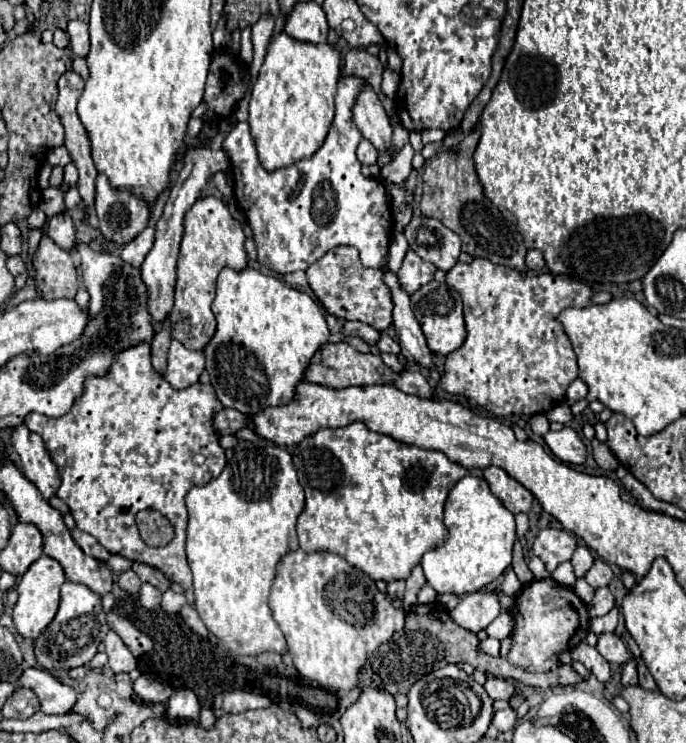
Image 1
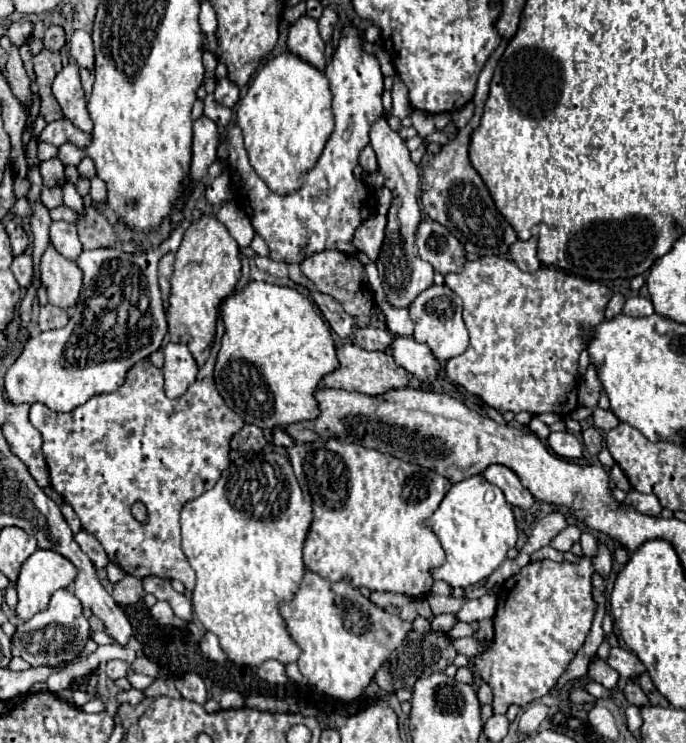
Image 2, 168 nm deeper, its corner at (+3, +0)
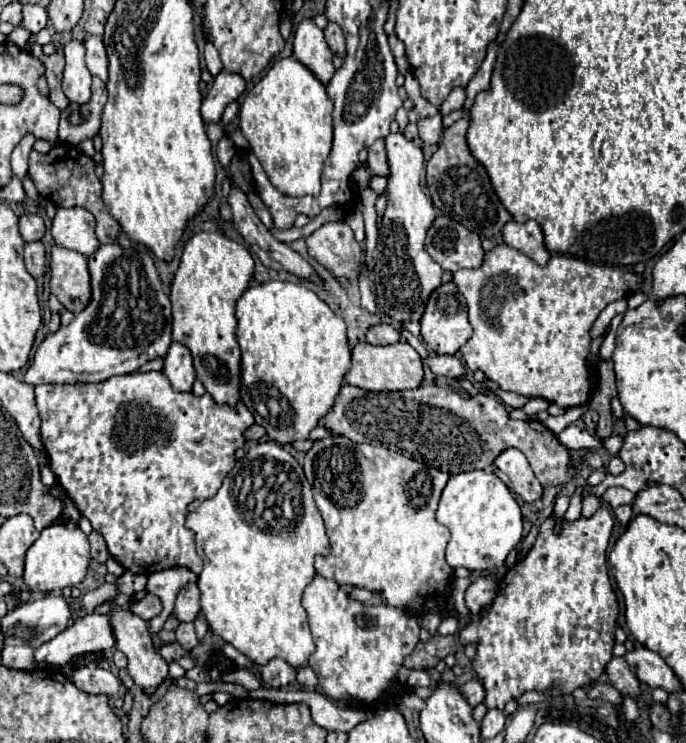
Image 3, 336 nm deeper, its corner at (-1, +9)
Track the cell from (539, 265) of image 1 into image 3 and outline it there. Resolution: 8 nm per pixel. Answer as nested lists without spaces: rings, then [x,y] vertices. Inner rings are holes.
[[[512,220],[504,226],[502,236],[504,236],[504,242],[510,248],[530,256],[538,266],[546,266],[546,262],[550,258],[550,252],[544,246],[542,228],[534,220],[528,220],[524,224]]]

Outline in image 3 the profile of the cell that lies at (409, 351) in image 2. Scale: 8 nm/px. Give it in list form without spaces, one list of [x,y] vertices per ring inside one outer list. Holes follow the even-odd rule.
[[[430,352],[426,358],[422,358],[424,366],[428,366],[436,376],[448,376],[448,378],[460,378],[464,374],[464,366],[460,358],[448,356],[448,354],[436,354]]]

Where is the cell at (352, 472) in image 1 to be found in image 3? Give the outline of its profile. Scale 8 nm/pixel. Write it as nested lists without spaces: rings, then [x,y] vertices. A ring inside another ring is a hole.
[[[346,436],[316,440],[304,456],[304,474],[312,486],[316,506],[324,518],[326,536],[330,540],[330,554],[316,558],[316,572],[324,578],[336,580],[342,586],[352,584],[372,592],[380,592],[384,602],[390,606],[400,606],[414,614],[436,612],[444,616],[446,602],[440,600],[448,592],[452,574],[452,568],[444,560],[450,532],[446,526],[436,522],[434,512],[450,476],[388,448],[350,444]]]

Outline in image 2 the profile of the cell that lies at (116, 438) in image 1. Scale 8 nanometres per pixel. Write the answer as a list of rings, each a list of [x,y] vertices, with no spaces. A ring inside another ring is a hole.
[[[146,359],[144,361],[140,361],[140,363],[136,363],[132,369],[130,369],[130,373],[128,373],[128,377],[126,377],[126,383],[118,389],[118,391],[114,391],[114,393],[108,393],[108,395],[96,395],[96,397],[92,397],[90,401],[86,401],[84,405],[80,405],[80,407],[76,407],[74,411],[70,411],[70,413],[54,413],[54,411],[50,411],[50,409],[46,409],[46,405],[42,405],[42,403],[34,403],[32,407],[30,407],[30,421],[32,421],[32,425],[42,433],[42,439],[44,439],[44,445],[42,445],[42,453],[44,453],[44,457],[46,457],[46,463],[48,463],[48,469],[50,469],[50,485],[64,497],[64,501],[66,503],[70,503],[72,505],[72,509],[76,511],[76,515],[80,517],[80,521],[82,521],[82,529],[86,531],[86,533],[90,533],[90,535],[94,535],[100,543],[102,543],[102,547],[104,547],[104,551],[106,551],[106,555],[108,555],[108,559],[110,559],[110,563],[114,563],[114,565],[118,565],[126,575],[132,575],[132,577],[138,577],[138,579],[144,579],[144,577],[150,577],[150,575],[154,575],[154,577],[164,577],[164,579],[180,579],[180,581],[184,581],[184,587],[186,587],[186,591],[192,591],[194,589],[194,583],[196,583],[196,575],[194,575],[194,569],[190,567],[190,563],[188,563],[188,559],[186,559],[186,555],[184,555],[184,551],[182,551],[182,545],[180,545],[180,511],[182,511],[182,505],[186,505],[186,501],[190,501],[190,499],[194,499],[194,497],[200,497],[204,491],[208,491],[208,489],[212,489],[216,483],[218,483],[218,477],[222,475],[222,471],[230,465],[230,439],[232,439],[232,435],[234,433],[238,433],[240,429],[242,429],[242,425],[244,425],[244,421],[240,423],[240,417],[222,401],[222,395],[218,393],[218,389],[216,389],[216,385],[214,385],[214,379],[204,379],[204,381],[196,381],[194,385],[190,385],[188,387],[188,391],[184,393],[184,397],[178,397],[178,399],[168,399],[166,397],[166,393],[164,393],[164,383],[162,383],[162,369],[156,369],[156,367],[152,367]],[[134,501],[142,501],[144,505],[146,505],[146,511],[148,511],[148,519],[146,519],[146,523],[138,523],[136,519],[134,519],[134,515],[132,515],[132,511],[130,511],[130,507],[132,507],[132,503]]]

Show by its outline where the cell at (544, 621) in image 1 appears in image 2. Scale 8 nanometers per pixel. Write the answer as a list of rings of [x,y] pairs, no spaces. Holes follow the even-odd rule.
[[[598,543],[594,557],[580,555],[576,563],[530,561],[504,581],[494,615],[494,639],[484,653],[472,659],[474,675],[492,687],[494,713],[506,713],[510,705],[526,707],[556,685],[592,627],[594,609],[598,607],[592,597],[592,575],[606,577],[610,567],[608,547]]]

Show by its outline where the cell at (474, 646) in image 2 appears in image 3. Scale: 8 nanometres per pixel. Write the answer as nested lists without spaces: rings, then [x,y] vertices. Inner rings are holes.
[[[452,616],[444,618],[444,620],[442,620],[442,624],[438,626],[438,632],[440,632],[442,636],[450,636],[450,634],[456,634],[458,630],[460,630],[460,624],[458,624],[458,620],[456,620],[456,618],[452,618]]]

